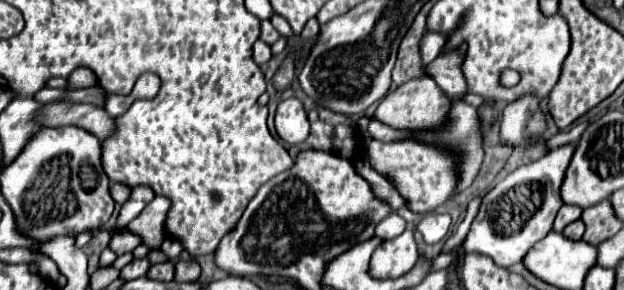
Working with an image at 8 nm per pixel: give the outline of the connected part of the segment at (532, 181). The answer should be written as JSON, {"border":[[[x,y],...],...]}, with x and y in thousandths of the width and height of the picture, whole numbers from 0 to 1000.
{"border":[[[918,493],[883,514],[873,541],[848,569],[835,569],[806,624],[800,624],[780,672],[774,672],[771,714],[736,859],[745,859],[745,872],[764,866],[771,879],[780,879],[800,921],[832,907],[841,872],[886,790],[886,755],[902,707],[896,679],[899,617],[918,541],[918,521]]]}

